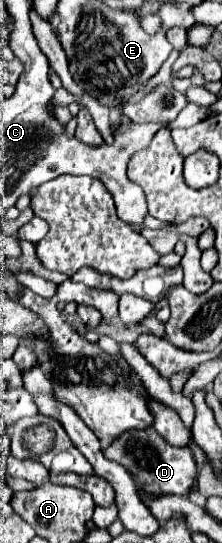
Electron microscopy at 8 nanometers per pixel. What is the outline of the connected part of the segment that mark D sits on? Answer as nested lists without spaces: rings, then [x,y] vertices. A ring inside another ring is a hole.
[[[124,431],[118,435],[106,449],[102,449],[106,459],[112,459],[126,467],[126,471],[132,475],[132,481],[138,489],[144,489],[146,493],[168,493],[168,495],[186,495],[196,479],[196,463],[188,447],[174,447],[170,443],[164,443],[160,447],[160,435],[154,431]],[[124,441],[132,447],[124,447]]]

